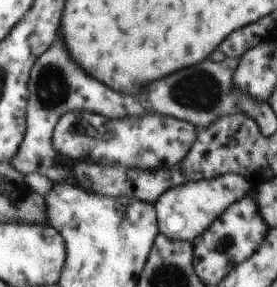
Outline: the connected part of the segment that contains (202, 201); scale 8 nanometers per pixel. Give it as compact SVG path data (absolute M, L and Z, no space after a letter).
M224 174L212 179L191 181L168 191L157 200L157 214L162 234L170 239L184 240L192 243L202 232L220 217L230 204L244 199L254 186L243 175Z

